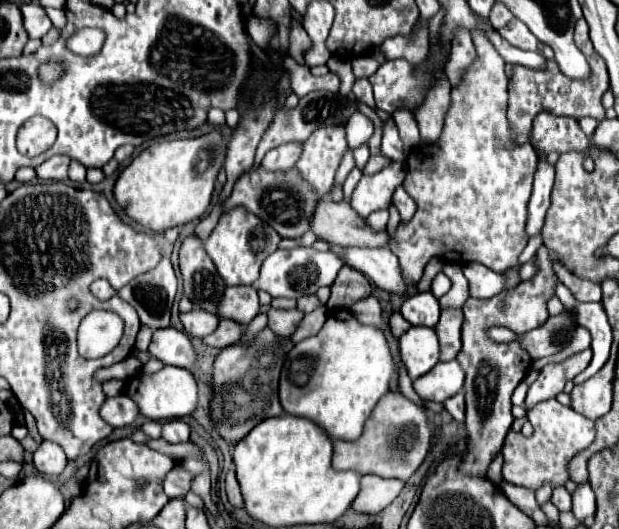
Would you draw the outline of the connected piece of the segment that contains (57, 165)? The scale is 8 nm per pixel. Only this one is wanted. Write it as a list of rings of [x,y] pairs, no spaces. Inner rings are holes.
[[[53,155],[51,159],[43,161],[35,169],[37,179],[41,179],[41,181],[67,181],[69,179],[69,175],[67,175],[69,163],[71,163],[71,157],[67,157],[67,155]]]

